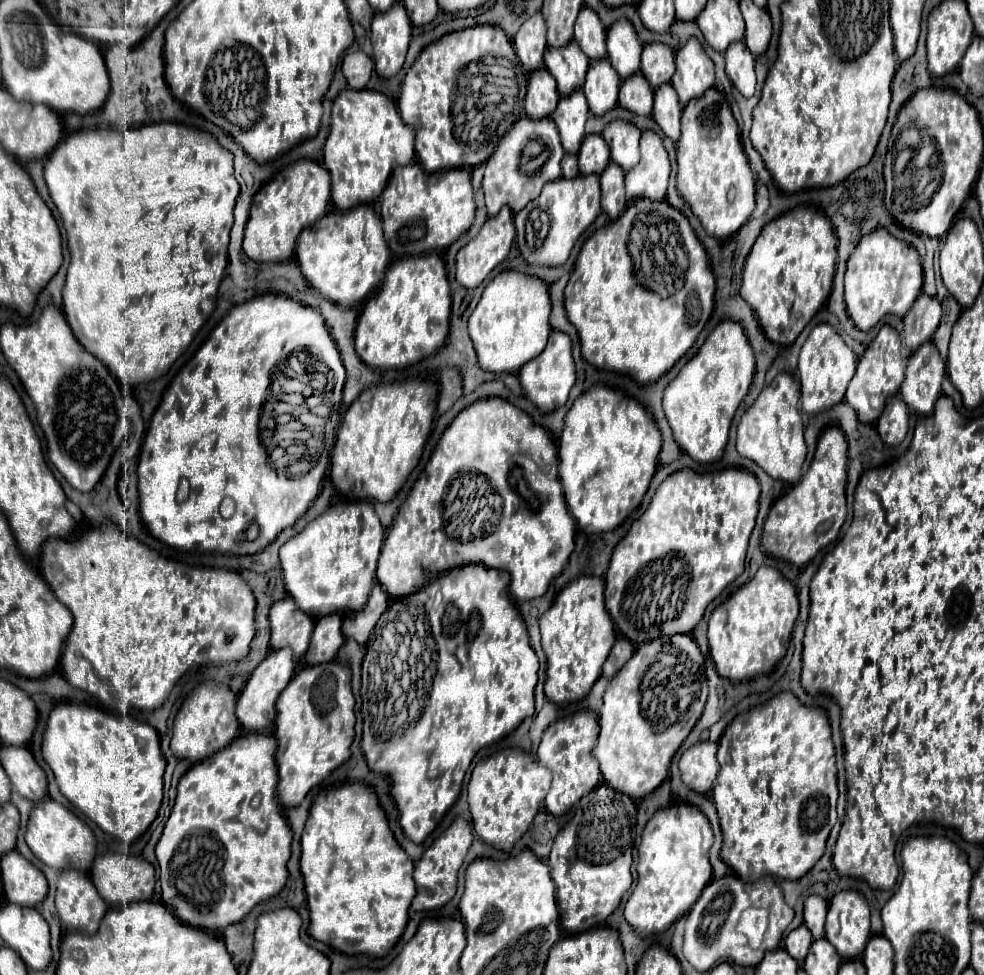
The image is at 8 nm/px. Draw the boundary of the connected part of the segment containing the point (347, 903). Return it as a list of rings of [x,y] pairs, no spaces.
[[[345,782],[323,788],[311,802],[301,848],[301,872],[311,910],[311,936],[343,954],[385,956],[405,930],[407,912],[415,896],[415,884],[411,878],[413,860],[397,844],[375,788],[361,782]]]

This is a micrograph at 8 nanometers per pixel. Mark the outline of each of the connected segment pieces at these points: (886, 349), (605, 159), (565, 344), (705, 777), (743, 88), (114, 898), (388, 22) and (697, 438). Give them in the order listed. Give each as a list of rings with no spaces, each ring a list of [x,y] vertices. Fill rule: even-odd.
[[[883,324],[879,334],[875,336],[875,340],[867,346],[865,354],[859,358],[857,372],[855,372],[853,380],[849,382],[849,388],[845,394],[845,402],[857,410],[857,416],[863,422],[873,424],[877,420],[877,416],[881,416],[887,396],[893,396],[899,392],[899,386],[903,382],[905,364],[907,364],[907,356],[905,356],[905,348],[903,348],[899,332],[893,326]]]
[[[587,134],[577,156],[581,174],[601,174],[611,160],[609,146],[599,134]]]
[[[551,332],[549,334],[549,342],[545,346],[545,350],[529,360],[521,370],[519,370],[519,380],[521,386],[527,394],[527,398],[541,410],[541,412],[553,412],[557,408],[561,408],[567,402],[567,396],[575,384],[575,360],[573,360],[573,346],[571,346],[571,338],[565,332]]]
[[[703,740],[693,744],[689,750],[679,760],[679,770],[683,782],[699,792],[707,794],[713,788],[715,776],[719,772],[719,762],[717,762],[717,744]]]
[[[733,42],[725,50],[727,60],[727,76],[733,80],[735,88],[745,96],[753,96],[755,92],[755,56],[745,48],[745,42]]]
[[[103,854],[97,856],[91,868],[91,880],[95,888],[99,890],[101,898],[107,904],[119,904],[119,902],[141,902],[149,900],[153,896],[155,888],[155,868],[143,860],[141,856],[127,856],[127,854]]]
[[[401,2],[393,4],[389,12],[379,12],[373,16],[371,24],[371,44],[375,70],[383,78],[395,76],[403,62],[411,40],[411,20]]]
[[[735,320],[719,322],[699,352],[671,380],[663,392],[663,410],[673,436],[695,462],[707,464],[723,456],[729,426],[741,400],[747,396],[755,372],[755,356],[745,340],[745,328]]]

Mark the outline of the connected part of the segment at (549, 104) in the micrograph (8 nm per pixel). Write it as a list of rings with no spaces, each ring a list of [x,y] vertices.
[[[539,68],[533,70],[529,76],[529,84],[527,84],[527,96],[525,96],[525,112],[531,118],[545,118],[551,116],[553,108],[557,106],[559,100],[559,92],[557,92],[557,84],[553,80],[553,76],[549,74],[547,68]]]

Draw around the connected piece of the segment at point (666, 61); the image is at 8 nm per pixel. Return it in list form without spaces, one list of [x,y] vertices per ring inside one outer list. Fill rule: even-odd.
[[[645,44],[641,56],[641,72],[653,88],[671,82],[675,72],[675,50],[667,44]]]

